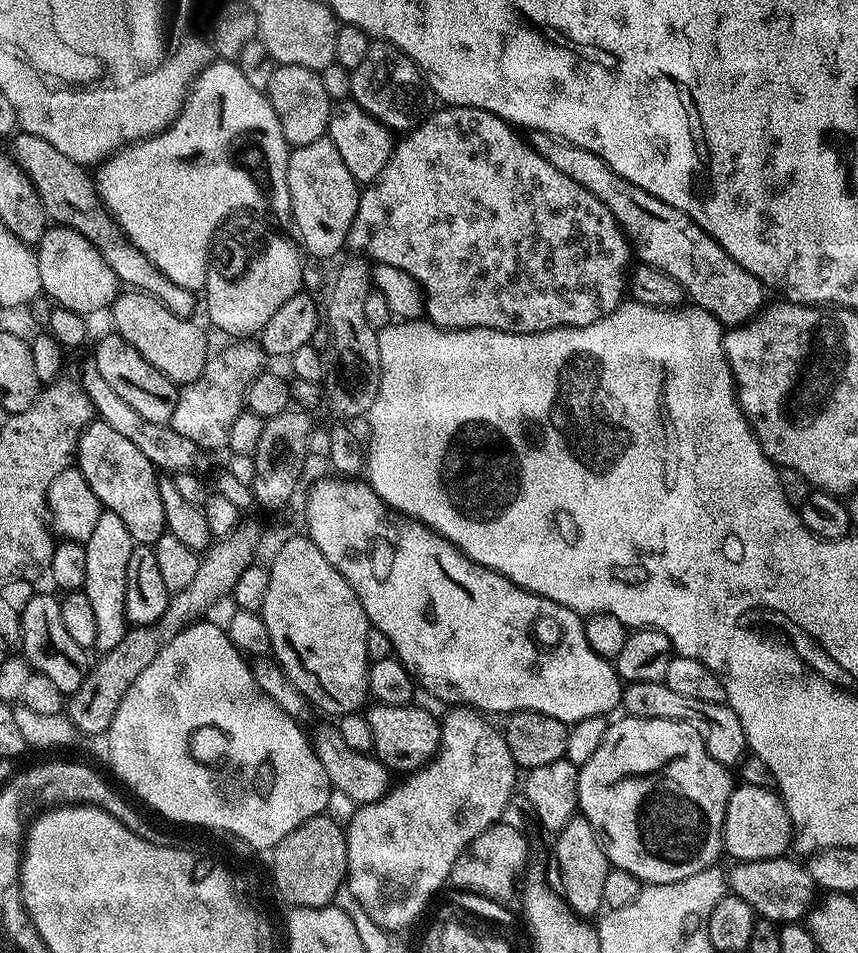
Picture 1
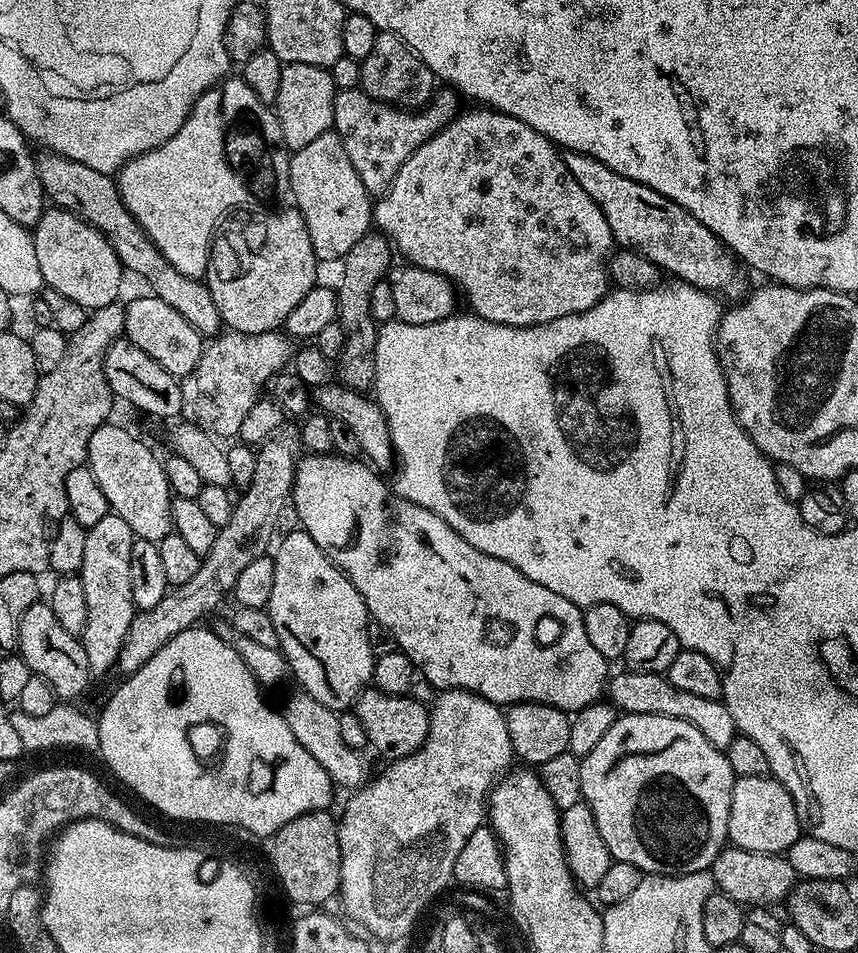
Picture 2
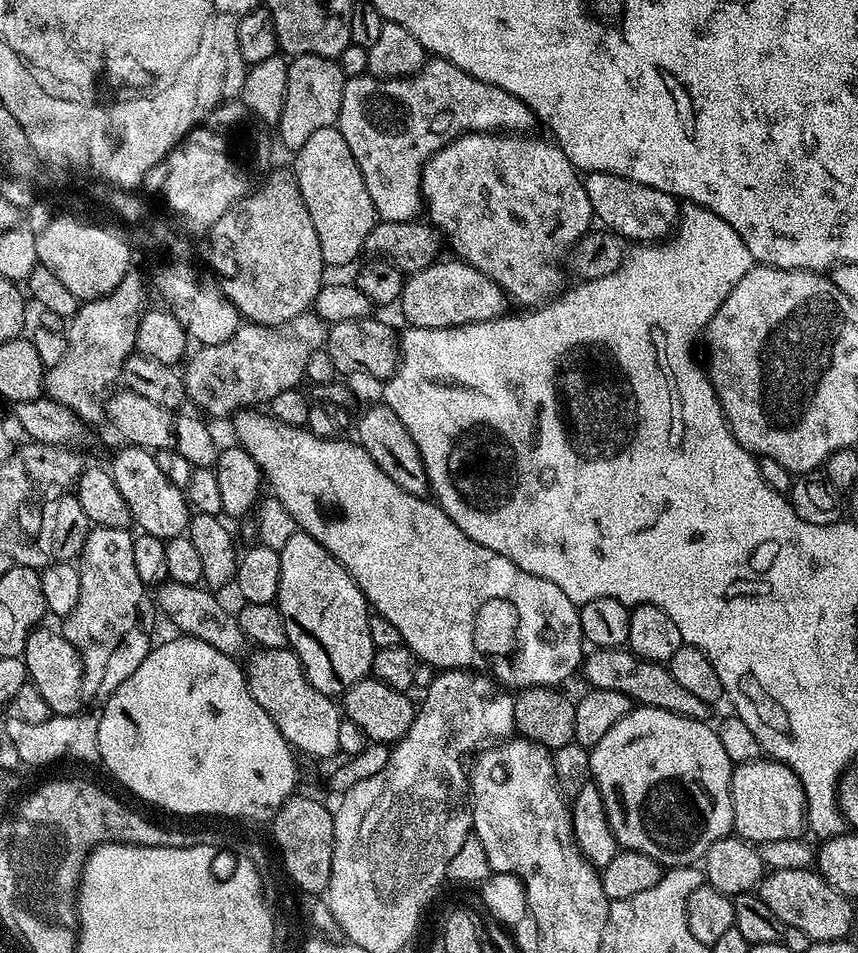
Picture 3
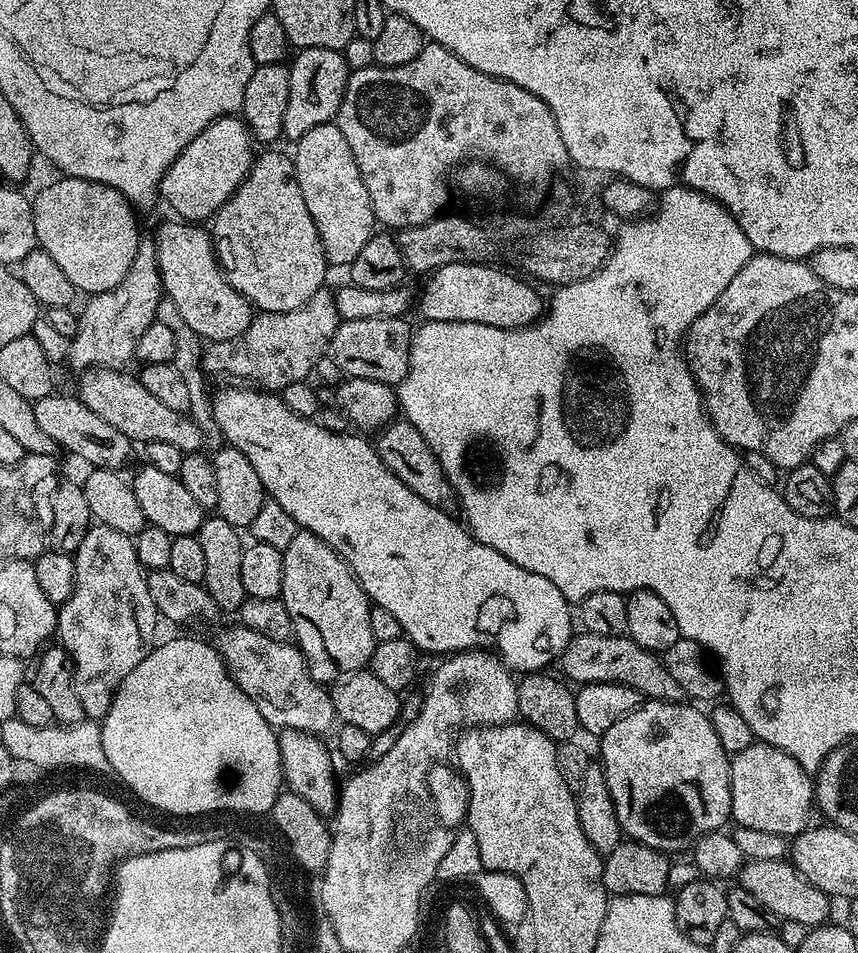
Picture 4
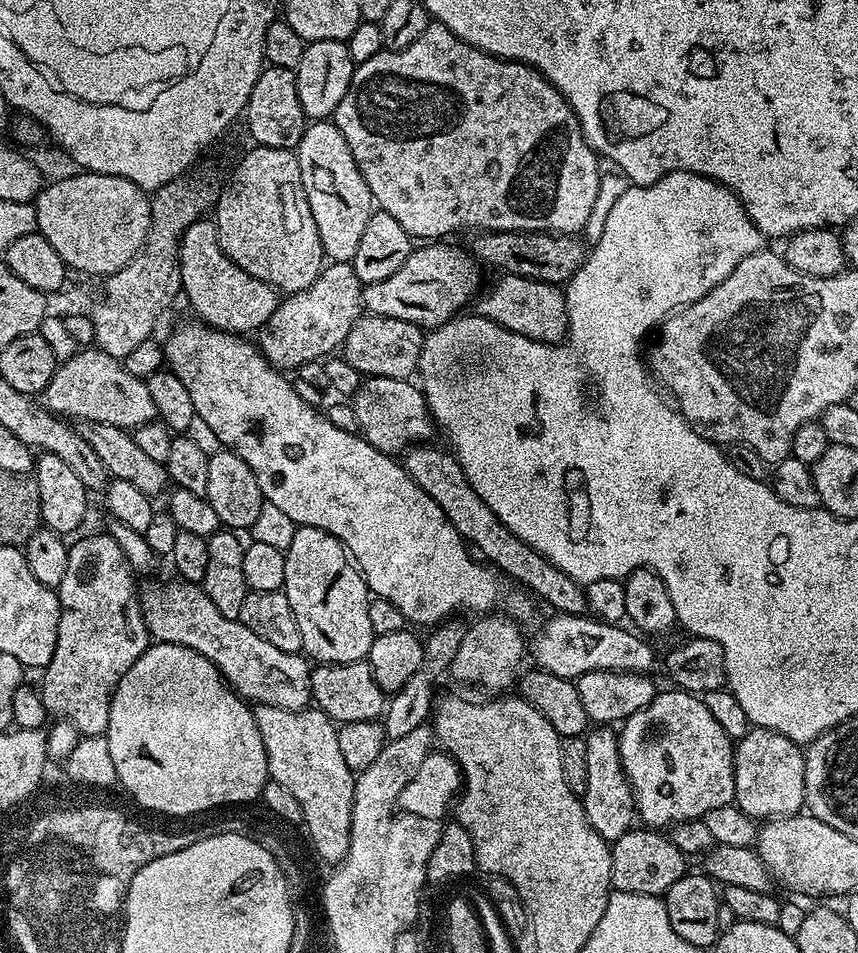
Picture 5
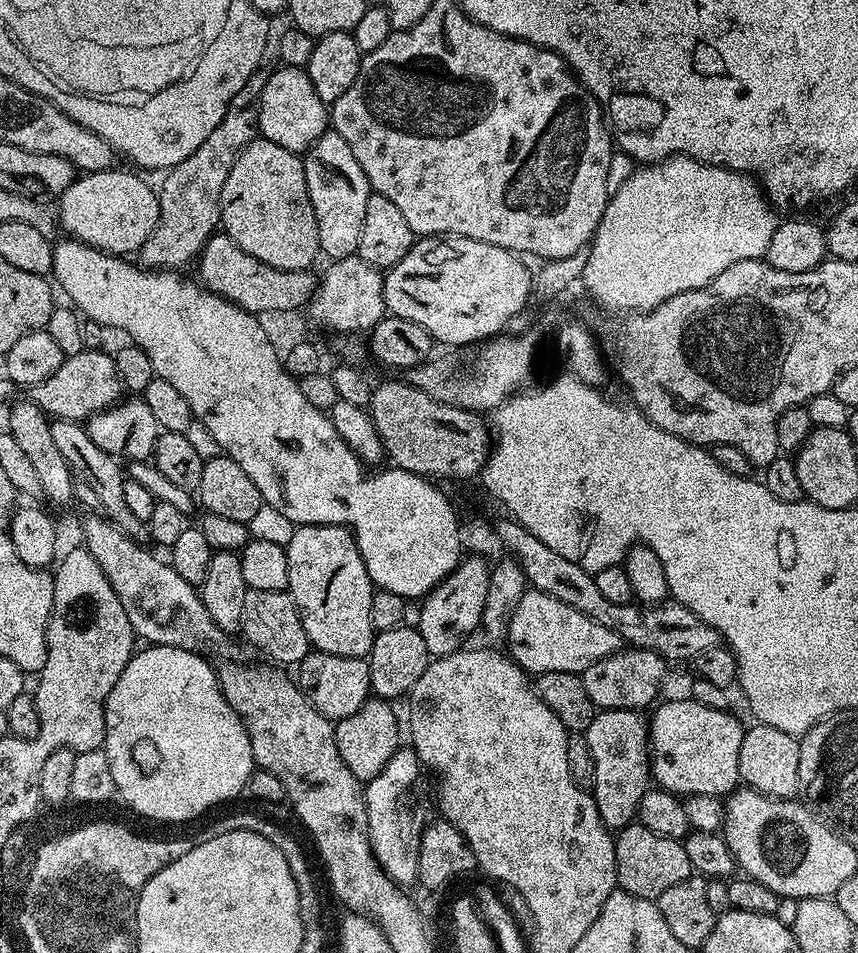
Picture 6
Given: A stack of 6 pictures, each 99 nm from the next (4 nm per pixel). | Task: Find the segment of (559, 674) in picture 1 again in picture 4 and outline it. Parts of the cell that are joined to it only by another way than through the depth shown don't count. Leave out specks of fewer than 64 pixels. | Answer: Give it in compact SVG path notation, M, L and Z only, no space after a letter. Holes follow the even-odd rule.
M255 386L232 387L236 388L228 388L224 392L215 393L211 397L212 416L214 421L218 422L218 427L224 436L227 447L237 448L242 450L242 454L246 454L246 459L250 461L250 466L254 466L258 478L262 478L265 493L274 502L278 502L278 505L282 506L282 510L286 510L286 513L290 514L290 518L294 518L294 522L301 529L322 538L322 542L331 546L348 563L349 568L352 569L353 574L360 581L362 590L368 595L369 601L377 608L390 610L390 614L394 614L394 618L398 618L404 636L411 640L420 649L421 653L444 652L440 654L455 654L473 650L488 650L493 647L491 644L496 644L496 648L494 647L495 655L499 656L500 661L507 668L516 674L527 674L547 669L549 667L547 664L551 660L553 663L567 650L568 644L572 641L574 635L574 629L572 629L574 608L562 594L562 590L558 590L558 586L554 586L554 582L550 582L550 578L542 578L542 574L522 570L522 566L510 562L510 558L498 554L498 550L473 540L471 532L455 515L444 512L438 506L430 506L430 502L426 502L426 498L418 498L418 494L414 494L414 490L410 490L410 486L406 486L406 482L399 480L380 461L380 455L376 452L375 447L369 441L367 444L364 441L367 439L363 435L352 434L356 436L347 436L349 434L347 431L324 428L321 424L317 424L315 419L294 414L275 392L261 390Z

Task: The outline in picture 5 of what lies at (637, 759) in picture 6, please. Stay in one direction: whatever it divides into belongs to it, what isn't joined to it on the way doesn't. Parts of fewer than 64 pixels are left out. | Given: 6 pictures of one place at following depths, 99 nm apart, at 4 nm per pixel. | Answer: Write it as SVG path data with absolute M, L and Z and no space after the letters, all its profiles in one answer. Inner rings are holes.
M608 726L593 727L584 736L584 745L586 746L586 794L582 798L582 803L586 810L586 818L590 822L590 826L594 826L594 830L598 830L600 837L611 842L622 838L622 834L626 834L637 823L636 799L632 797L632 788L628 785L628 779L624 773L617 733Z

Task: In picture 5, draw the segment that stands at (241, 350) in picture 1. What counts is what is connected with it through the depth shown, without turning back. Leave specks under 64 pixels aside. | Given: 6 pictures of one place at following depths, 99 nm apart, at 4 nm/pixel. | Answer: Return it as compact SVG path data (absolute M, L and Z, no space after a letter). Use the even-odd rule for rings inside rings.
M329 263L305 292L285 295L259 333L258 347L274 368L299 370L306 362L323 361L343 345L362 315L362 285L351 263Z

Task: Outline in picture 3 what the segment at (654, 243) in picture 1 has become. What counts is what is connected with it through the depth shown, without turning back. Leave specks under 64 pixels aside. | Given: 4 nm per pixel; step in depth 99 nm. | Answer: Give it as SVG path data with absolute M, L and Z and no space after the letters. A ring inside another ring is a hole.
M589 172L583 177L583 182L593 217L609 232L623 236L628 242L660 242L673 235L682 208L669 192L654 190L642 182L609 172Z

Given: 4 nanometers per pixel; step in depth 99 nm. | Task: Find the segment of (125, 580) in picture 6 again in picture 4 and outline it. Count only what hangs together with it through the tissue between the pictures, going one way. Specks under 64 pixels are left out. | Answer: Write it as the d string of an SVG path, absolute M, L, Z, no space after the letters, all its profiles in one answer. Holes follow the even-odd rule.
M243 626L228 628L220 636L218 651L224 660L228 673L232 675L232 680L248 697L258 710L262 710L262 718L277 730L293 728L313 734L324 734L324 731L337 723L338 717L332 705L331 691L325 685L319 684L308 672L308 667L304 661L304 656L295 643L274 642L274 638L266 638L266 634L258 634L254 630Z

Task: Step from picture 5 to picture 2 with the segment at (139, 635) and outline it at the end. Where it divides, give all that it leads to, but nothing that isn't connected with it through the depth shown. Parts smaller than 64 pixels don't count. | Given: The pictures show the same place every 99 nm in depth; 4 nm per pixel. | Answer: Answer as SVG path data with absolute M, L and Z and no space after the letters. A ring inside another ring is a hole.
M114 514L102 518L102 522L86 531L86 551L82 553L78 575L82 590L86 590L86 626L82 643L93 674L117 667L122 642L126 642L126 632L138 611L130 594L130 546L133 539L130 526Z

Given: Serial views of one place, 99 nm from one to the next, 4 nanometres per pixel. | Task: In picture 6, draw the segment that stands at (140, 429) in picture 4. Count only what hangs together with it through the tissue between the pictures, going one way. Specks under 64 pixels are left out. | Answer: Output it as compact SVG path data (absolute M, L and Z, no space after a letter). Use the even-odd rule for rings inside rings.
M84 349L76 355L65 357L58 370L46 380L28 390L28 398L43 411L61 420L82 422L94 413L110 408L124 392L117 376L115 359L104 350Z

